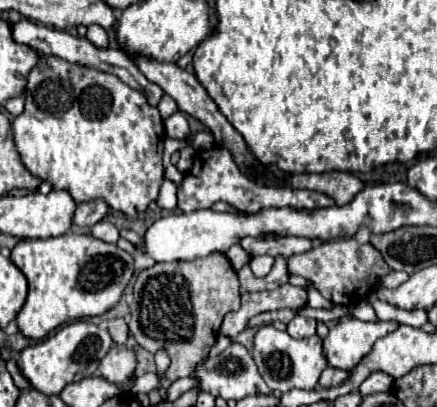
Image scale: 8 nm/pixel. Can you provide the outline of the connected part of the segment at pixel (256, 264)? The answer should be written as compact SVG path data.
M259 255L259 257L253 257L253 259L251 259L249 267L251 267L251 271L253 271L257 277L265 277L265 275L271 271L273 263L275 263L275 259L273 259L271 255Z

